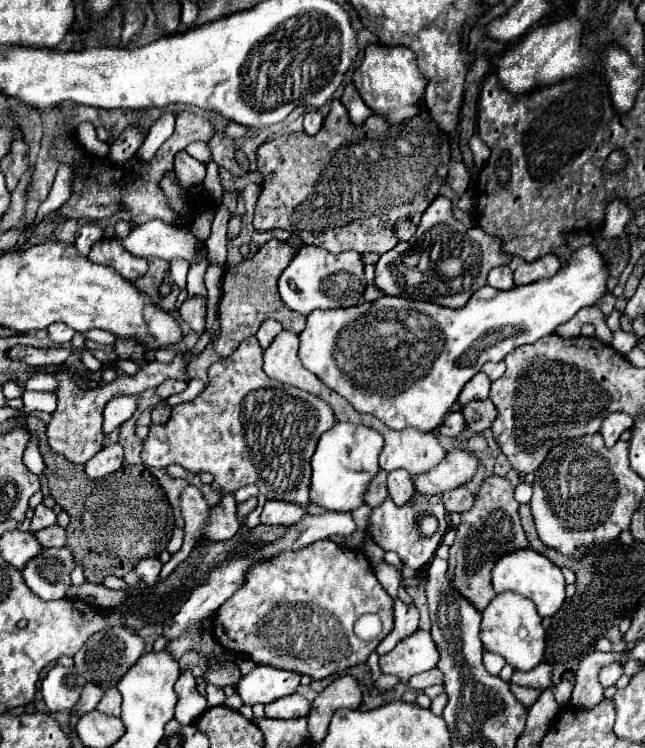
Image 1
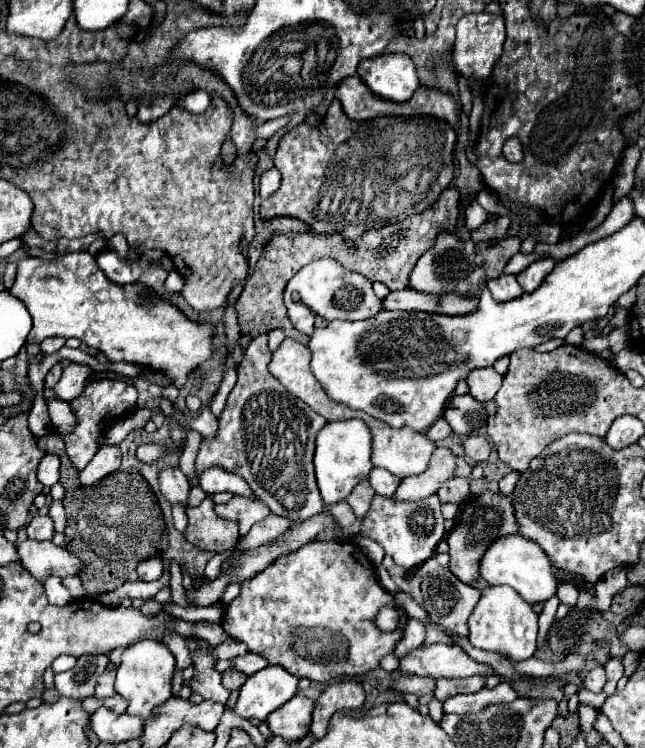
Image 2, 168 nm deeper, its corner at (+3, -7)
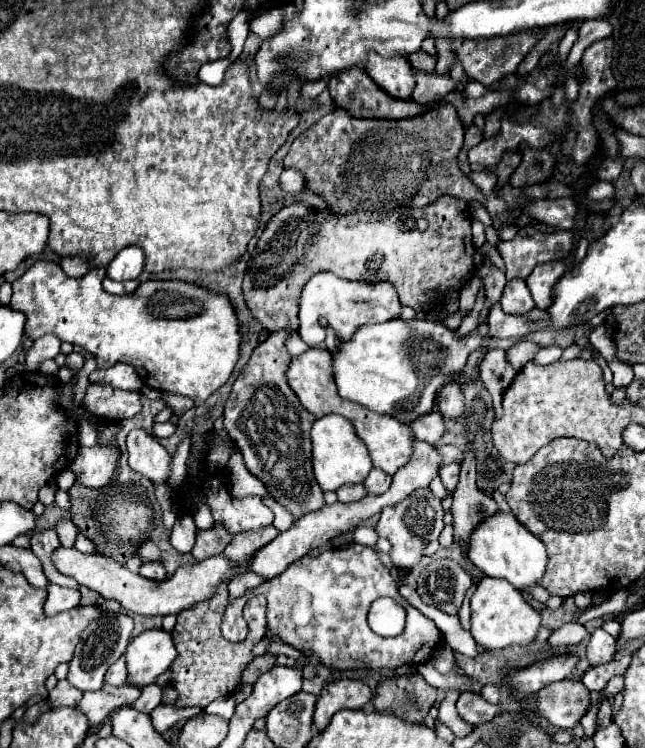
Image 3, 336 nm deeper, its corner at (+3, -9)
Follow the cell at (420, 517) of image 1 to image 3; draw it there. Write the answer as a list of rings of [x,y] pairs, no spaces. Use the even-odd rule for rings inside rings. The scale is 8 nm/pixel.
[[[417,489],[411,493],[411,497],[399,501],[399,505],[387,507],[381,511],[381,519],[375,527],[375,531],[381,537],[387,537],[391,541],[391,561],[399,569],[413,569],[421,555],[423,547],[429,541],[435,541],[443,529],[443,507],[441,499],[431,493],[431,489]]]

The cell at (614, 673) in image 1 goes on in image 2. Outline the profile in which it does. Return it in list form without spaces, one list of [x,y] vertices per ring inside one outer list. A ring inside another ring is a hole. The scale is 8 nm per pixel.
[[[603,667],[589,669],[587,675],[585,675],[585,679],[583,679],[583,683],[585,683],[585,687],[587,687],[589,691],[593,691],[593,693],[603,691],[603,687],[605,687],[605,683],[607,683],[607,675],[605,675]]]

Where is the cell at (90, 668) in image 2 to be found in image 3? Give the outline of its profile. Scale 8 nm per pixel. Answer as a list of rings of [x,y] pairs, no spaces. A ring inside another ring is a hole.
[[[101,611],[99,617],[95,621],[91,621],[91,625],[87,625],[87,629],[81,633],[79,645],[77,645],[73,659],[69,663],[67,681],[81,691],[99,689],[99,685],[105,683],[103,677],[105,677],[105,671],[109,669],[109,665],[113,665],[125,653],[133,627],[135,627],[133,619],[125,611],[117,611],[117,613]]]

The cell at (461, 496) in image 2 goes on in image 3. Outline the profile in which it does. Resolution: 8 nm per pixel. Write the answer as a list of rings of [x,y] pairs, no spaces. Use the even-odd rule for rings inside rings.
[[[459,463],[441,465],[439,475],[441,475],[441,481],[443,481],[445,489],[447,489],[447,491],[453,491],[455,485],[457,485],[457,481],[459,481]]]

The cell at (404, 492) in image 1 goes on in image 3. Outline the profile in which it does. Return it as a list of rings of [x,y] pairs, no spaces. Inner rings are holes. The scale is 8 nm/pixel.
[[[373,467],[363,485],[365,485],[369,495],[381,495],[391,487],[391,475],[387,475],[387,473],[383,473],[383,471]]]

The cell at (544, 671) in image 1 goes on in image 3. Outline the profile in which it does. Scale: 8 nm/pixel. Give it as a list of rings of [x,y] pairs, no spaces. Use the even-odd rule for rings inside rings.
[[[461,693],[457,699],[457,713],[469,725],[479,725],[479,723],[491,721],[495,717],[497,709],[499,709],[497,705],[487,703],[481,695],[475,695],[475,693]]]

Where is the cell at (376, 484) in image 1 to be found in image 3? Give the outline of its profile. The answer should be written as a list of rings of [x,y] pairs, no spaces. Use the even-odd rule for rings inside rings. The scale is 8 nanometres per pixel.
[[[359,483],[359,485],[343,485],[337,489],[337,497],[341,503],[355,503],[359,499],[363,499],[367,493],[365,493],[365,487]]]

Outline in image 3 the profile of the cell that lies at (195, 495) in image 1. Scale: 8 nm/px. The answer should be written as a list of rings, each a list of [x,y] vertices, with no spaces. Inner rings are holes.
[[[133,429],[127,435],[129,467],[155,483],[165,483],[169,477],[171,455],[167,449],[143,429]]]

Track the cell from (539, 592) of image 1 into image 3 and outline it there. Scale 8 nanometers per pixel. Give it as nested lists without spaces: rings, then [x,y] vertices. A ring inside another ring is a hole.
[[[503,511],[495,513],[489,519],[483,519],[475,527],[475,533],[471,533],[469,539],[469,559],[487,577],[507,579],[517,589],[527,589],[535,585],[545,573],[545,565],[547,565],[545,545],[531,531],[527,531],[517,521],[517,517],[513,517],[513,513],[503,513]]]

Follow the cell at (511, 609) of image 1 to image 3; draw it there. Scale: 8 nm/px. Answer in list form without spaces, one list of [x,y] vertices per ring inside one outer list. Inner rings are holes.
[[[483,577],[471,597],[471,635],[477,645],[495,651],[507,645],[527,645],[535,639],[541,615],[523,599],[519,589],[511,589],[503,579]]]

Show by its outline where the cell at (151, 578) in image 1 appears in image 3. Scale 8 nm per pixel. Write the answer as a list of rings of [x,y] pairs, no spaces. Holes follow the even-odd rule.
[[[147,561],[147,563],[143,563],[143,567],[139,569],[139,573],[141,573],[143,577],[155,579],[155,581],[167,579],[167,571],[165,571],[163,563],[159,563],[159,561]]]

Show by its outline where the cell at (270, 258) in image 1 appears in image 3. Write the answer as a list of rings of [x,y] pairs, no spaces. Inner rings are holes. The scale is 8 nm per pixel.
[[[443,195],[439,201],[425,205],[423,209],[393,209],[391,213],[365,213],[353,211],[343,217],[335,215],[331,209],[315,211],[305,203],[295,203],[281,209],[277,215],[271,217],[267,227],[263,229],[259,243],[251,255],[247,265],[247,277],[243,281],[243,293],[249,311],[253,317],[261,321],[261,325],[273,333],[279,329],[293,329],[297,333],[297,313],[299,313],[299,291],[309,281],[313,273],[331,271],[341,279],[365,281],[365,283],[381,283],[387,281],[397,287],[401,305],[413,307],[415,311],[425,311],[429,305],[445,301],[449,291],[459,291],[465,281],[473,273],[473,255],[475,245],[471,239],[471,211],[469,205],[457,197]],[[251,273],[267,273],[269,281],[261,281],[261,277],[253,279]]]

